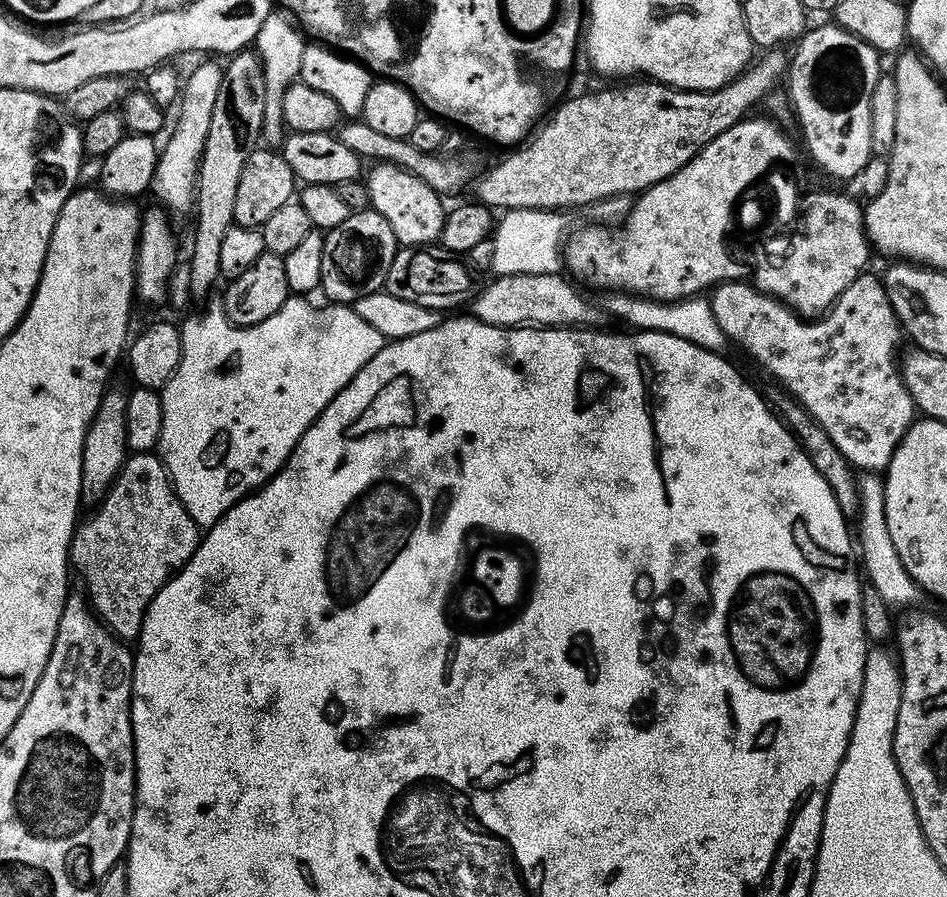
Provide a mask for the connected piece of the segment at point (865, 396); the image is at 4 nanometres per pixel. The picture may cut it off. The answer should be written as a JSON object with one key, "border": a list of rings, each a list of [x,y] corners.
{"border":[[[871,274],[858,277],[854,282],[850,282],[850,286],[846,286],[846,290],[842,290],[842,294],[832,303],[831,308],[827,312],[823,313],[819,318],[812,318],[816,320],[803,320],[805,317],[801,313],[795,312],[794,309],[777,300],[775,296],[767,296],[767,294],[760,291],[759,288],[753,286],[751,283],[748,283],[749,285],[744,283],[740,280],[730,280],[717,284],[715,288],[711,289],[710,299],[712,309],[714,310],[714,318],[718,318],[718,326],[722,326],[725,337],[729,341],[737,340],[776,379],[773,381],[783,388],[789,396],[793,396],[820,423],[822,430],[826,430],[826,434],[830,434],[834,446],[838,446],[838,450],[842,450],[842,454],[852,463],[854,469],[863,470],[868,474],[883,473],[888,467],[894,450],[899,446],[900,439],[904,437],[906,430],[918,416],[917,406],[900,377],[898,353],[901,351],[900,340],[902,341],[902,329],[900,327],[900,320],[894,312],[894,306],[890,306],[890,298],[884,289],[883,279],[879,275],[871,276]]]}

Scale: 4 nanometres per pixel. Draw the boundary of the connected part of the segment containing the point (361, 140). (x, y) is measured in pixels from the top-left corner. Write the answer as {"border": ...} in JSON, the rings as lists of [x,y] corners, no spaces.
{"border":[[[362,118],[345,119],[339,125],[338,135],[342,146],[354,150],[354,154],[358,154],[365,161],[394,164],[397,168],[422,178],[422,182],[426,182],[426,186],[430,186],[444,198],[449,198],[448,196],[454,195],[455,192],[462,191],[468,183],[469,187],[477,175],[475,166],[470,161],[464,160],[463,155],[446,156],[435,152],[423,152],[418,150],[418,146],[412,144],[411,139],[378,134],[378,130],[374,130],[374,126],[370,126]]]}

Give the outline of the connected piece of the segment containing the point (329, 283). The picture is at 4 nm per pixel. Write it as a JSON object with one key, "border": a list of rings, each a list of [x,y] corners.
{"border":[[[371,210],[349,211],[346,222],[327,229],[322,250],[322,278],[320,288],[328,295],[329,301],[345,306],[355,305],[358,298],[374,294],[383,289],[386,274],[390,274],[390,262],[398,245],[390,222],[382,214]]]}

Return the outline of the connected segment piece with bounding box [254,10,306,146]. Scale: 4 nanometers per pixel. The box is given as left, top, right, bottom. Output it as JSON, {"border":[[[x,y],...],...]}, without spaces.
{"border":[[[273,10],[270,18],[266,18],[266,22],[262,22],[262,30],[258,30],[256,35],[254,51],[264,63],[264,77],[266,78],[266,114],[264,115],[262,136],[269,145],[279,145],[286,135],[282,100],[284,91],[291,84],[297,83],[305,43],[305,33],[301,31],[291,15],[284,10]]]}

